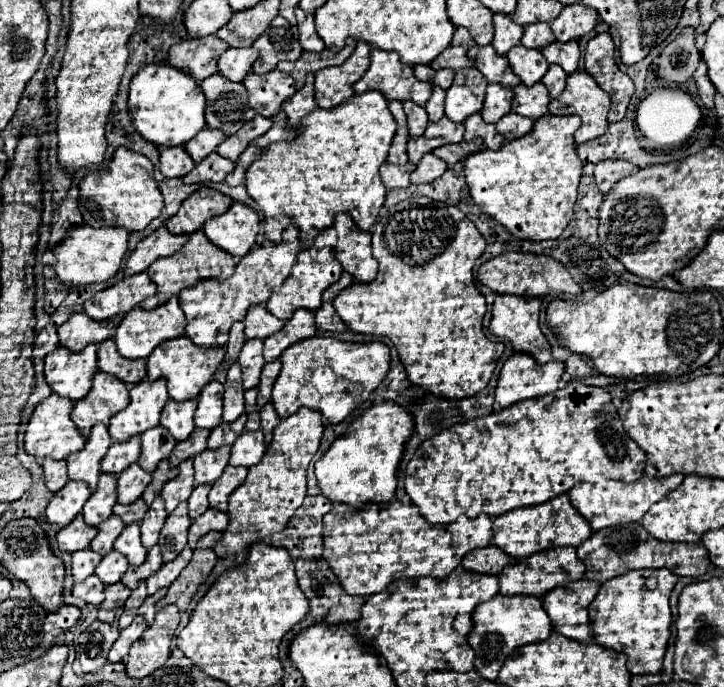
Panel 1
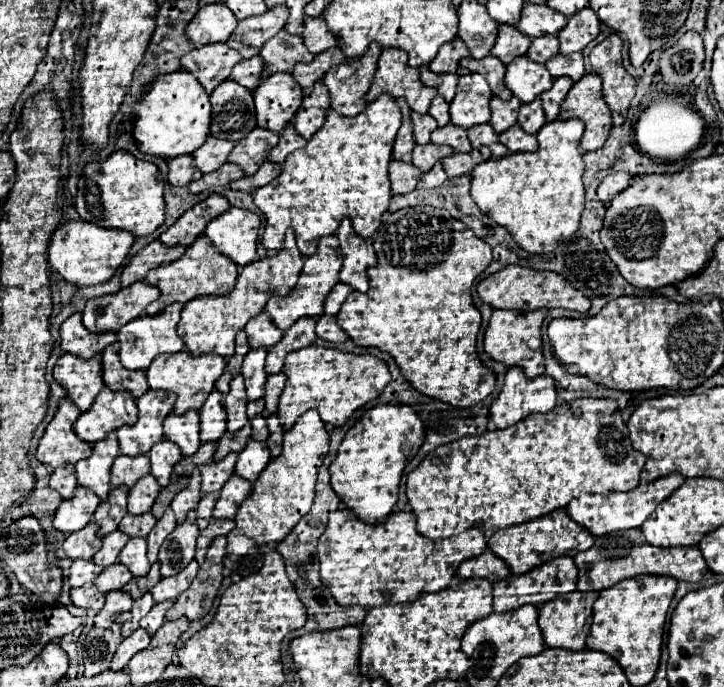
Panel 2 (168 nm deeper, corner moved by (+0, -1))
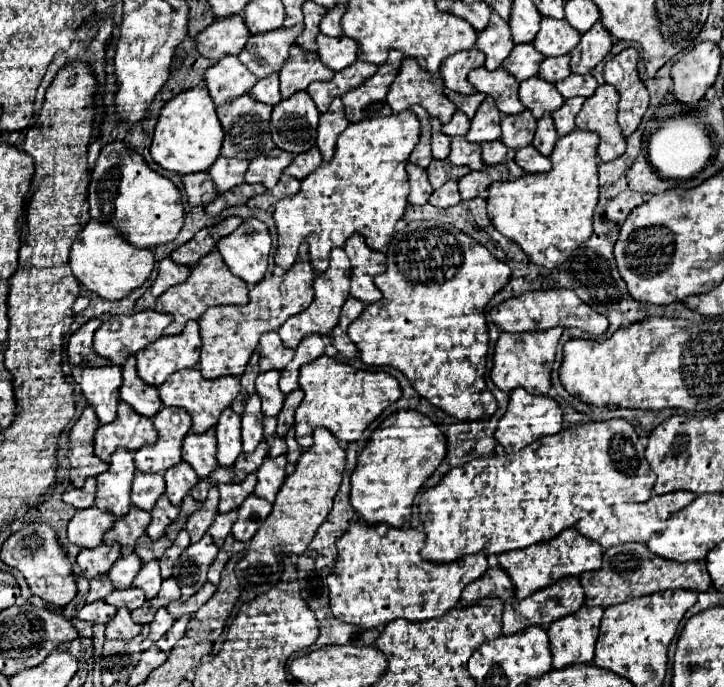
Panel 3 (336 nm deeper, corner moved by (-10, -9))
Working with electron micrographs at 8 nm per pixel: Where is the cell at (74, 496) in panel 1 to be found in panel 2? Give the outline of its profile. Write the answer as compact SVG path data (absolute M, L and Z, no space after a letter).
M78 487L76 495L68 501L62 501L62 505L56 509L54 527L66 535L80 531L90 523L98 505L100 499L98 495L94 495L94 491L86 487Z

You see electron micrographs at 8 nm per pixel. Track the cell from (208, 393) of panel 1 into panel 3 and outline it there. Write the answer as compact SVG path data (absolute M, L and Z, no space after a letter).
M224 409L214 429L218 439L218 463L230 467L234 465L236 457L242 453L240 415L236 415L232 409Z

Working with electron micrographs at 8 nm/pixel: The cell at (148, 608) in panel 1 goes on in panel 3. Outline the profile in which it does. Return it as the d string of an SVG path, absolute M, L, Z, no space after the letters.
M180 617L178 621L174 621L174 625L160 637L160 641L156 641L156 645L158 645L162 651L170 651L170 649L178 643L178 639L184 635L188 619L190 619L190 617Z

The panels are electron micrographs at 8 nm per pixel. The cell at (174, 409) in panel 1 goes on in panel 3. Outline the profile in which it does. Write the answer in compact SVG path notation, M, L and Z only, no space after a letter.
M206 431L204 435L188 433L188 439L184 439L184 447L182 447L182 459L192 465L192 469L200 479L208 477L210 471L218 467L214 431Z

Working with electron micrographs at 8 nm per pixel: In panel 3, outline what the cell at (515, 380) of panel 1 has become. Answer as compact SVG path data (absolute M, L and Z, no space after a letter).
M518 387L516 391L510 393L510 405L508 405L504 417L498 421L494 437L504 447L506 453L512 453L512 451L520 451L522 447L526 447L534 439L558 433L562 429L562 421L564 421L562 419L562 409L552 397L532 395L532 393L524 391L522 387Z

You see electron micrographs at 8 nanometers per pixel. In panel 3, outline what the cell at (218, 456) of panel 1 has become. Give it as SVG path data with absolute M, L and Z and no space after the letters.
M250 473L242 483L220 483L218 491L220 491L220 513L226 513L230 509L238 509L242 505L242 501L254 491L256 485L256 475Z

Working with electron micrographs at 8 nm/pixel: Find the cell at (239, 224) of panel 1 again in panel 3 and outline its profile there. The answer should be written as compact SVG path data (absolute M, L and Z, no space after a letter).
M246 219L232 235L220 239L216 247L232 273L252 287L266 273L272 237L262 221Z

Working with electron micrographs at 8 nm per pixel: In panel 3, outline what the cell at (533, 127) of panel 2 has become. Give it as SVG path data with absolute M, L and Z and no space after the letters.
M544 115L540 121L538 121L538 129L536 129L536 135L534 135L534 141L532 145L542 153L542 155L550 155L552 149L554 149L554 143L558 139L558 133L554 129L554 121L550 115Z

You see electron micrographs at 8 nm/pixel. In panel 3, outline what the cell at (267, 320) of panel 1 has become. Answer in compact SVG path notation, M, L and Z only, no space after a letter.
M264 333L260 337L260 371L282 371L294 357L294 349L284 347L278 333Z

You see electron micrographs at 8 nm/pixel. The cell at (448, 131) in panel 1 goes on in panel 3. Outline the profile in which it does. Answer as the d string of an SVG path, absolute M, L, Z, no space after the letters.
M456 137L450 143L450 155L448 161L454 165L468 165L470 169L482 169L482 155L480 155L480 145L466 141L464 137Z

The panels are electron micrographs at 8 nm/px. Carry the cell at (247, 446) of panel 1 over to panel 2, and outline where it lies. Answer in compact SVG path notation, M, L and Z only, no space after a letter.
M248 441L246 449L238 455L236 475L254 483L266 469L268 461L270 461L270 449L266 441Z

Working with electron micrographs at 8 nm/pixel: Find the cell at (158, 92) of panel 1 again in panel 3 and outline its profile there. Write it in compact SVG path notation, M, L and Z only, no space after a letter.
M194 87L172 97L162 107L156 129L154 129L154 139L150 145L150 155L162 169L168 169L178 175L208 171L210 165L220 155L222 137L224 137L224 131L216 117L216 105L208 95L208 89Z

